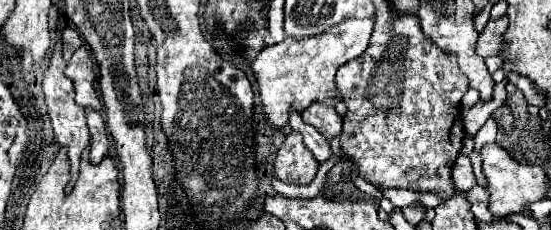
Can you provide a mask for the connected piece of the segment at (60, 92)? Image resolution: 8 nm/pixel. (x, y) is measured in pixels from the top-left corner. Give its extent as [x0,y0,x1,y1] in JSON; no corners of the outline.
[43,41,89,193]

